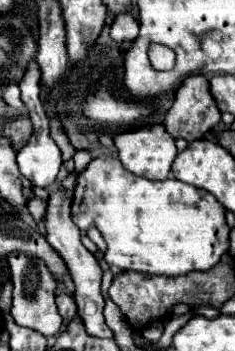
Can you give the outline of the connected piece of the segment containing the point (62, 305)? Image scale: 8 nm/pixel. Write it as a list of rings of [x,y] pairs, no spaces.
[[[59,294],[59,296],[55,298],[55,302],[57,302],[57,308],[59,308],[59,314],[61,314],[61,318],[69,320],[69,318],[73,318],[73,316],[77,314],[75,300],[73,300],[69,294]]]

